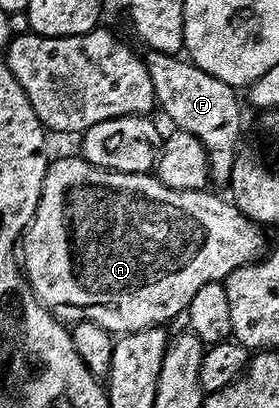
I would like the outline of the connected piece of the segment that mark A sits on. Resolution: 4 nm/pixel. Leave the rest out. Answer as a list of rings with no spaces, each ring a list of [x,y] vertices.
[[[82,156],[59,157],[50,162],[47,166],[47,174],[41,187],[41,199],[37,203],[35,213],[31,217],[31,223],[25,230],[27,242],[23,245],[23,259],[21,268],[31,283],[31,289],[42,304],[48,307],[55,305],[76,305],[79,309],[87,309],[81,313],[82,320],[97,323],[112,335],[124,333],[136,333],[139,329],[153,329],[166,326],[166,321],[171,321],[175,316],[182,314],[187,304],[205,287],[214,281],[222,282],[232,273],[234,269],[240,269],[242,265],[250,265],[260,260],[259,248],[263,245],[263,233],[256,222],[248,219],[239,208],[230,200],[222,201],[219,197],[210,197],[203,189],[170,189],[160,183],[159,178],[146,173],[125,173],[122,174],[123,190],[119,198],[114,201],[107,197],[102,201],[103,189],[99,184],[103,181],[104,174],[95,165],[84,161]]]

